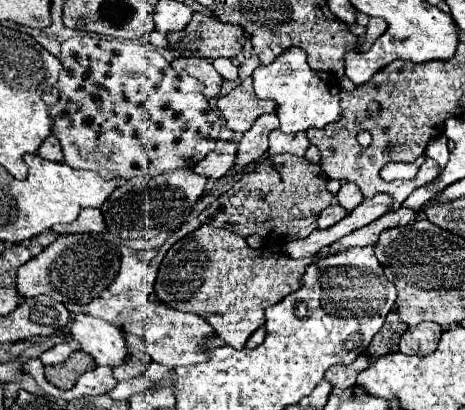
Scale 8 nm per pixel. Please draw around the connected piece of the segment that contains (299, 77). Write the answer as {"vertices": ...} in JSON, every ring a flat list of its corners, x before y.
{"vertices":[[291,47,289,51,283,51,271,65,261,65,253,71,255,93,259,99,271,99,277,103,277,117,281,121,283,133,325,127,327,123,333,123,341,117,341,109,337,107,337,85,333,85,333,81,319,79,315,69,311,69,309,63,303,63,303,53,305,51,301,47]]}

